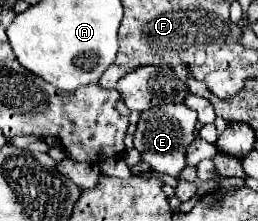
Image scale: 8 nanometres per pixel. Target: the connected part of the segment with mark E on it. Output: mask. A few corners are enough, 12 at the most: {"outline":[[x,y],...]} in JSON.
{"outline":[[184,104],[142,112],[134,146],[156,172],[186,166],[196,114]]}

